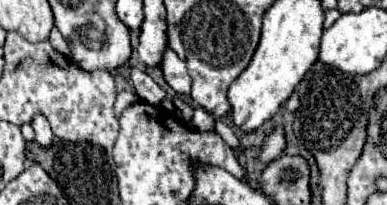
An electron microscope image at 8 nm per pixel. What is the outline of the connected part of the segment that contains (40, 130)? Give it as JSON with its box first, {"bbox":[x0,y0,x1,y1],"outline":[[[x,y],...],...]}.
{"bbox":[31,115,53,147],"outline":[[[35,115],[31,127],[35,129],[35,141],[37,141],[41,147],[47,147],[47,145],[53,143],[53,133],[51,133],[49,121],[47,121],[43,115]]]}

